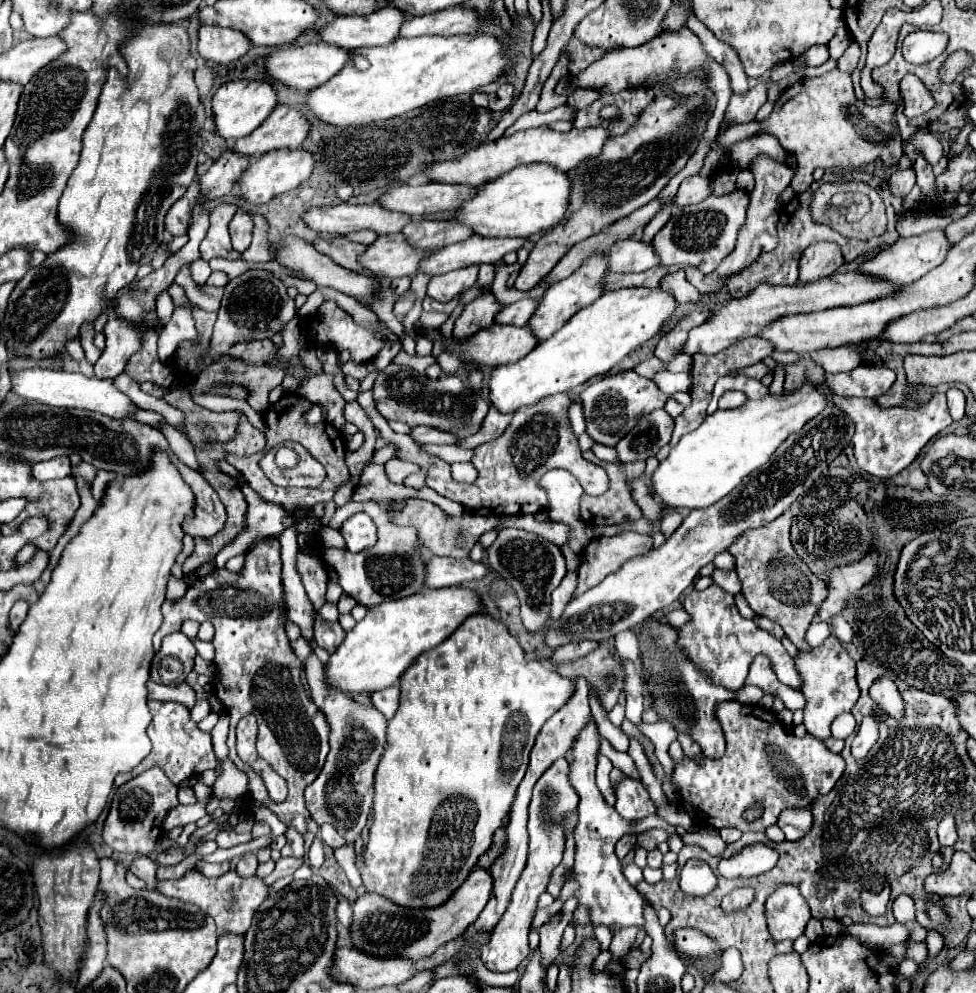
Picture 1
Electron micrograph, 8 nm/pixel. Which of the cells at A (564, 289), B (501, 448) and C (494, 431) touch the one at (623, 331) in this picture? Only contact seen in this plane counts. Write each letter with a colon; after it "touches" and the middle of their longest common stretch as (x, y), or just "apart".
A: touches (570, 318)
B: touches (539, 400)
C: touches (500, 411)

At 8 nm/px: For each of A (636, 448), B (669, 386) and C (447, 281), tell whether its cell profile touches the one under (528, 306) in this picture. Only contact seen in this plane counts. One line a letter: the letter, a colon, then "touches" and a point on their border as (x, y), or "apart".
A: apart
B: apart
C: apart

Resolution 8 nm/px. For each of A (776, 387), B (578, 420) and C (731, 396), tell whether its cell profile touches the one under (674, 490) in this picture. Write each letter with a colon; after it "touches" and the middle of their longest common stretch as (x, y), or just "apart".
A: touches (776, 396)
B: apart
C: touches (732, 408)

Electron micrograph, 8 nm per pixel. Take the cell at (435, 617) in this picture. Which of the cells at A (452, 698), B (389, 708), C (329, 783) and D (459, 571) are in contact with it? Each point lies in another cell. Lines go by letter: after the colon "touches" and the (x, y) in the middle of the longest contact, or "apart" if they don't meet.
A: touches (439, 644)
B: touches (383, 688)
C: touches (329, 687)
D: touches (442, 587)

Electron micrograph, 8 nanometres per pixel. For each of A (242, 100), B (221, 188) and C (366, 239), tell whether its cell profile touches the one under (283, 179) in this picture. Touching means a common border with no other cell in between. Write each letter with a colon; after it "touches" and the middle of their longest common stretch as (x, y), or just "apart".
A: apart
B: touches (241, 174)
C: apart

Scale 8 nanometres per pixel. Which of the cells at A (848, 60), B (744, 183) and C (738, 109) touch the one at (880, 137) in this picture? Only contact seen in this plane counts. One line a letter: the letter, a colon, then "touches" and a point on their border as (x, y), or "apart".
A: touches (843, 71)
B: apart
C: touches (745, 122)

